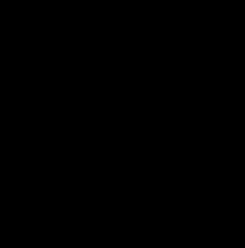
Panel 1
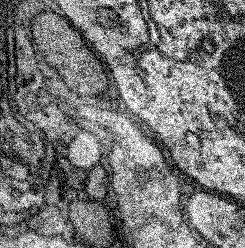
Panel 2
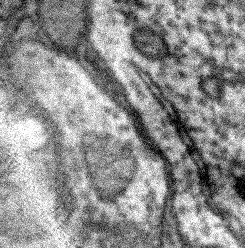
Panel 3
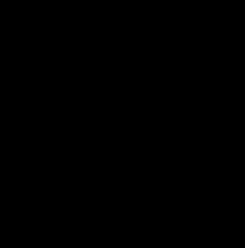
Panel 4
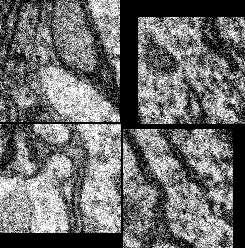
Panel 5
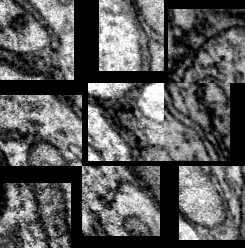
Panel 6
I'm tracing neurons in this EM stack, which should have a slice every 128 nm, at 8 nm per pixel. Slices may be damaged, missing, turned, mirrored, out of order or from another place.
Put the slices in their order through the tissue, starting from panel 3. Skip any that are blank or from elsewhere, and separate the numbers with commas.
3, 5, 2, 6

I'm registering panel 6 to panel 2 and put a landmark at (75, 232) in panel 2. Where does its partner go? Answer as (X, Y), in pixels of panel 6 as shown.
(173, 25)

